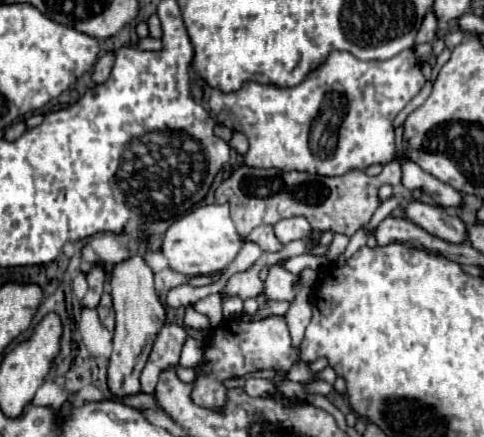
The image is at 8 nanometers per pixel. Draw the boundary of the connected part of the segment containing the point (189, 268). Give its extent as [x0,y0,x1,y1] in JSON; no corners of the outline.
[161,204,241,276]

